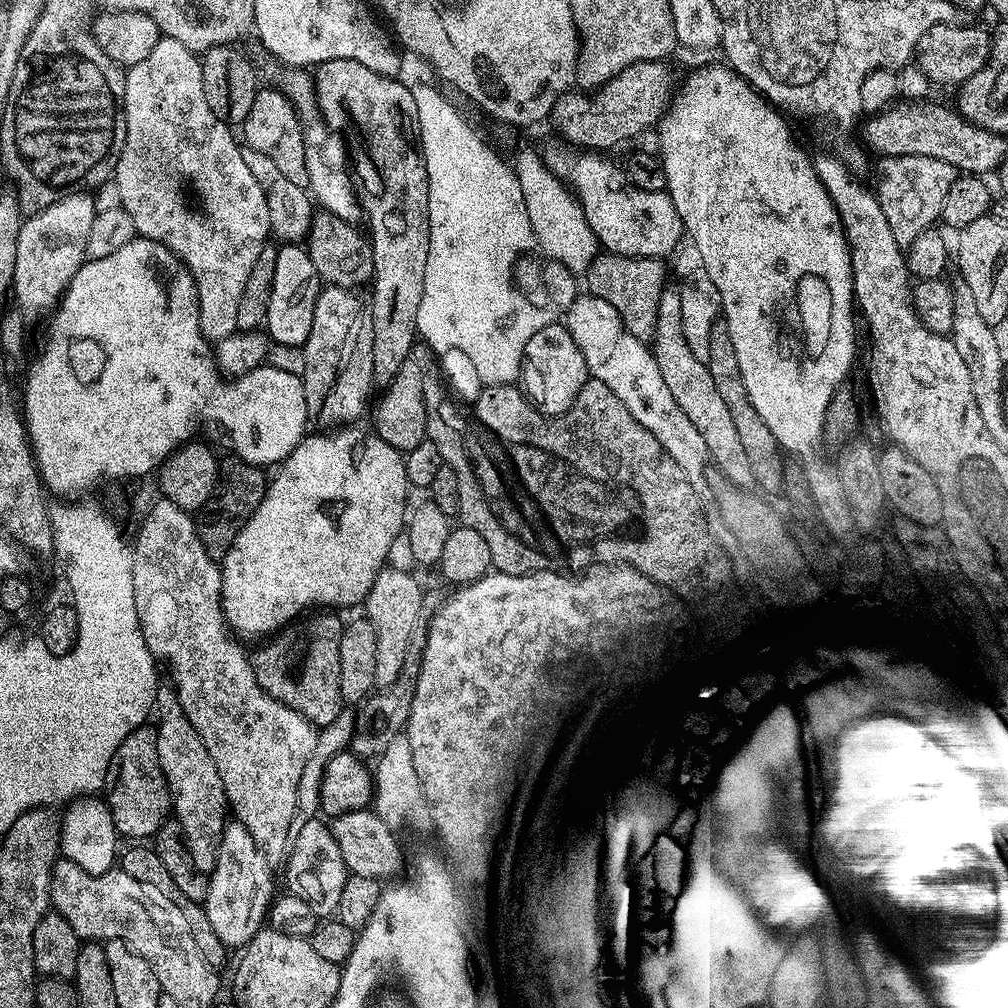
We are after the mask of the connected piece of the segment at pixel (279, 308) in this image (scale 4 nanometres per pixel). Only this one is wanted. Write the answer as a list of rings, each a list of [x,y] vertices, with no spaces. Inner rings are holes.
[[[296,242],[281,243],[276,248],[274,274],[263,322],[266,335],[272,344],[285,344],[295,348],[303,346],[310,334],[317,291],[318,277],[314,262],[310,262],[307,247]]]

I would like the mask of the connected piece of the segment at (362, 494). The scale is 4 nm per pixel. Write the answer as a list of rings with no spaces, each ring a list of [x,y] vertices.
[[[340,426],[335,430],[324,430],[320,436],[305,435],[298,447],[279,465],[276,477],[267,481],[262,502],[257,506],[242,530],[234,538],[225,553],[220,566],[220,605],[224,611],[224,621],[237,637],[252,640],[255,636],[267,638],[273,632],[280,631],[286,624],[291,624],[301,614],[309,610],[341,610],[347,604],[359,605],[365,593],[370,590],[373,578],[385,563],[384,555],[392,544],[392,531],[397,531],[400,512],[400,484],[402,485],[402,468],[398,463],[398,453],[382,438],[378,438],[371,431],[359,432],[356,426]]]

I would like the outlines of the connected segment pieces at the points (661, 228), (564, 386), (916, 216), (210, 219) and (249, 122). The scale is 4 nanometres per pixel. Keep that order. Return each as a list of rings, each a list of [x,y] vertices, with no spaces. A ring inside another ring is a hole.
[[[559,142],[546,152],[546,161],[549,169],[561,179],[566,181],[578,199],[582,210],[585,212],[586,222],[607,251],[617,252],[623,256],[655,256],[667,257],[667,252],[672,252],[679,242],[680,236],[685,235],[684,223],[680,220],[678,210],[674,206],[671,196],[667,191],[651,192],[639,188],[628,179],[627,171],[620,168],[612,160],[607,160],[607,155],[596,150],[573,150],[567,143]]]
[[[563,323],[543,324],[526,342],[522,388],[528,399],[541,409],[558,413],[569,408],[582,390],[588,375],[589,370],[582,358],[582,350],[578,350],[578,342],[574,342]]]
[[[885,156],[879,161],[881,164],[876,168],[876,184],[874,183],[874,191],[878,202],[882,206],[882,214],[886,214],[886,222],[890,222],[890,230],[894,230],[894,242],[898,242],[903,249],[908,249],[910,242],[914,242],[914,238],[918,234],[922,234],[922,230],[933,227],[940,220],[940,211],[942,210],[942,202],[946,198],[946,190],[950,190],[950,186],[955,182],[958,170],[950,162],[944,162],[942,158],[926,157],[926,156]]]
[[[161,38],[149,56],[124,72],[124,121],[128,131],[127,143],[136,144],[136,148],[125,146],[116,163],[114,179],[120,207],[130,214],[137,237],[165,244],[192,275],[198,322],[205,341],[215,342],[231,336],[237,331],[235,314],[242,286],[246,286],[246,278],[250,278],[258,254],[262,254],[270,240],[270,214],[266,214],[262,186],[258,186],[254,174],[250,174],[246,162],[242,162],[241,145],[232,137],[233,129],[221,122],[206,102],[200,56],[186,50],[182,42],[174,42],[174,38]],[[180,180],[192,187],[200,203],[200,220],[188,213]]]
[[[261,87],[256,93],[254,103],[250,105],[250,114],[246,114],[242,125],[243,143],[247,147],[258,150],[258,154],[266,154],[270,162],[283,174],[289,182],[308,188],[306,174],[306,150],[304,142],[304,126],[296,115],[296,107],[292,105],[283,91],[276,88]]]

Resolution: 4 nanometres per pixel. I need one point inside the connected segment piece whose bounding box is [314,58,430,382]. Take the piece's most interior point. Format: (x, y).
(378, 115)

